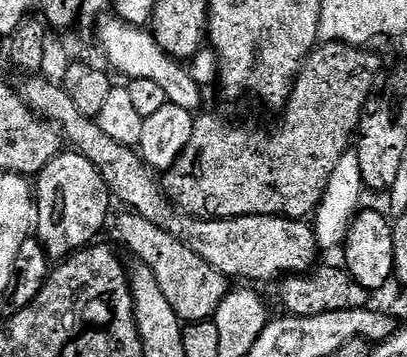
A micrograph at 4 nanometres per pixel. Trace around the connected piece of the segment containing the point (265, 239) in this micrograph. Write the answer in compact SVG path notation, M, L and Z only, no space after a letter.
M39 74L32 75L23 81L25 82L23 89L21 89L21 95L26 104L31 107L32 112L36 116L43 117L48 124L58 129L65 137L66 143L67 140L71 143L68 145L74 151L82 154L89 162L93 162L93 166L101 174L108 192L118 203L119 200L123 203L122 207L124 209L135 212L141 218L153 222L153 226L173 234L173 238L177 238L182 244L189 246L189 250L193 250L193 254L205 258L205 262L209 262L209 266L213 266L221 275L228 278L240 276L243 279L240 281L243 282L251 282L247 280L275 279L275 281L278 281L280 278L309 273L316 267L315 252L317 253L317 245L315 243L315 230L306 219L288 220L286 216L238 216L228 220L213 220L201 216L187 216L178 211L175 205L164 195L160 183L149 171L149 167L140 153L135 148L127 148L121 142L116 142L115 139L109 138L109 134L105 134L105 130L101 130L98 119L83 116L81 110L77 110L77 106L74 105L73 98L69 98L69 94L62 84L53 84L44 80Z

